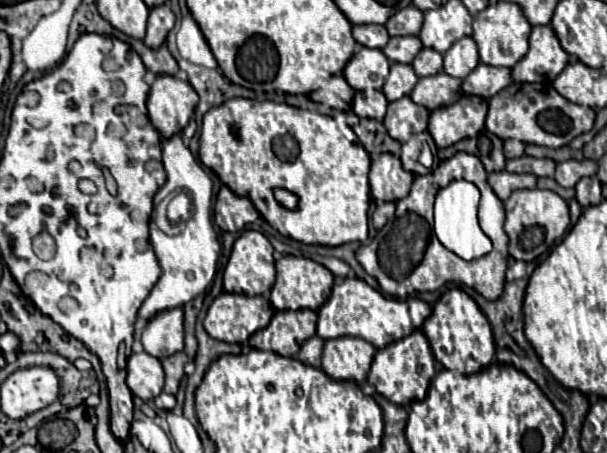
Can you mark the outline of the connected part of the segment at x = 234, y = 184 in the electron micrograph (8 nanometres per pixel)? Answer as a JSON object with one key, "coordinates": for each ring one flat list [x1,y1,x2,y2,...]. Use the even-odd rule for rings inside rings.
{"coordinates":[[234,97,222,105,212,107,204,115,198,157,202,165,212,169,236,195,248,195,258,213,284,237,310,245,330,247,352,242,364,244,369,240,370,156,348,125,342,125,340,133,340,125,328,115,292,107,288,103],[274,187,284,187,300,197,298,213,286,211,274,201]]}

